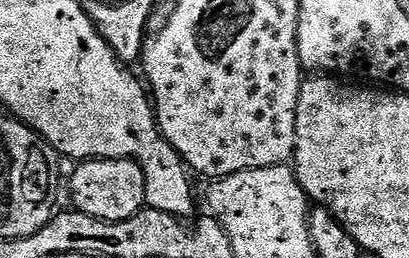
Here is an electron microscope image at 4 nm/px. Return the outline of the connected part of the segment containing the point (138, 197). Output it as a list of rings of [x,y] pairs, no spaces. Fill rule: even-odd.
[[[86,159],[78,162],[68,182],[69,191],[73,194],[72,206],[91,217],[99,217],[103,221],[127,221],[127,217],[135,217],[135,213],[146,210],[147,180],[143,169],[134,159]]]

